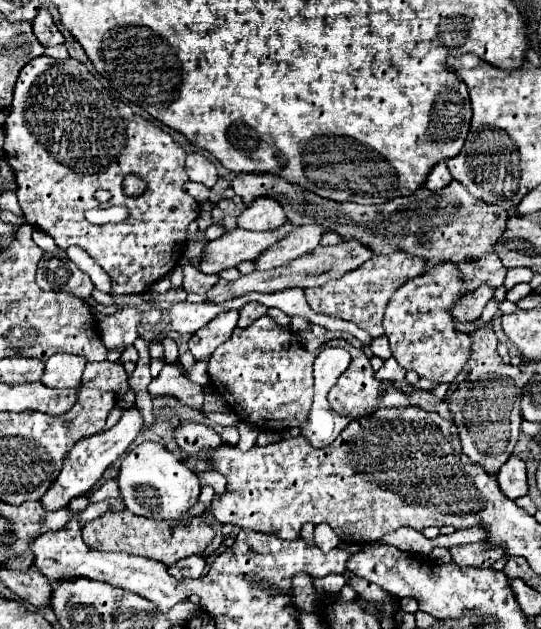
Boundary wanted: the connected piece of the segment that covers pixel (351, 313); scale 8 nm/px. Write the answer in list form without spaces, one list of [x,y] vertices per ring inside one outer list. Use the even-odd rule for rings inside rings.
[[[392,252],[386,256],[374,254],[366,264],[362,264],[362,268],[354,268],[354,272],[346,272],[346,276],[338,280],[330,280],[318,288],[308,288],[306,300],[314,312],[354,322],[358,328],[366,330],[372,338],[378,338],[384,334],[382,316],[390,296],[406,280],[420,276],[424,266],[426,264],[422,264],[422,260],[418,260],[416,256],[410,256],[408,252]]]

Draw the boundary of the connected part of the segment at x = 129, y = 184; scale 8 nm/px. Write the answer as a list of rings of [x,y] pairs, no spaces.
[[[126,176],[126,180],[124,180],[124,192],[128,194],[128,196],[138,196],[138,194],[142,194],[146,190],[146,182],[142,182],[140,178],[136,178],[136,176]]]

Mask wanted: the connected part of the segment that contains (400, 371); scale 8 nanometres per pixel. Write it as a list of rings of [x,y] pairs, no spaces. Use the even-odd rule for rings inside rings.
[[[391,357],[387,359],[382,368],[376,372],[376,378],[378,380],[390,380],[395,382],[396,380],[402,380],[406,376],[406,370]]]

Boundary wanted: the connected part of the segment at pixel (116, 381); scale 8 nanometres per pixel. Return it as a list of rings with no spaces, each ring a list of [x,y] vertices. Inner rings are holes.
[[[108,360],[86,364],[82,374],[82,386],[110,390],[118,398],[124,398],[126,392],[130,390],[124,366],[120,362],[108,362]]]

